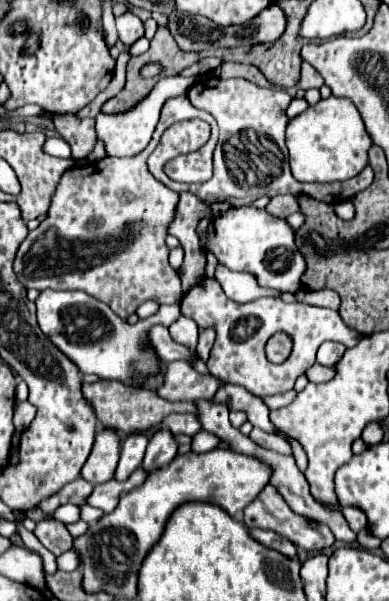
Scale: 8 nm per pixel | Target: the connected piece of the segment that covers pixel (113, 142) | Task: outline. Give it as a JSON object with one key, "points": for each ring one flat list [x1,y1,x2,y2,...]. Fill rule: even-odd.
{"points":[[182,75,162,77,154,85,154,89,138,103,138,107,132,107,128,113,118,113,118,115,100,113,96,117,96,133,98,133,98,139,104,141,108,155,112,155,112,157,132,157,132,155,138,155,150,143,150,137,152,137,152,133,156,129,156,123,160,119,162,105,170,97,186,95,188,89,192,87,192,83,194,83,194,77,182,77]]}

